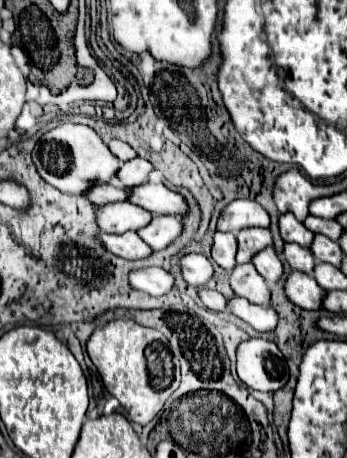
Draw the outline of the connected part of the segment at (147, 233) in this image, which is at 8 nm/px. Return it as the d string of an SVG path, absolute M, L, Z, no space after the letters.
M156 216L150 226L138 230L142 240L146 240L154 250L164 250L170 246L184 230L184 224L176 216Z

